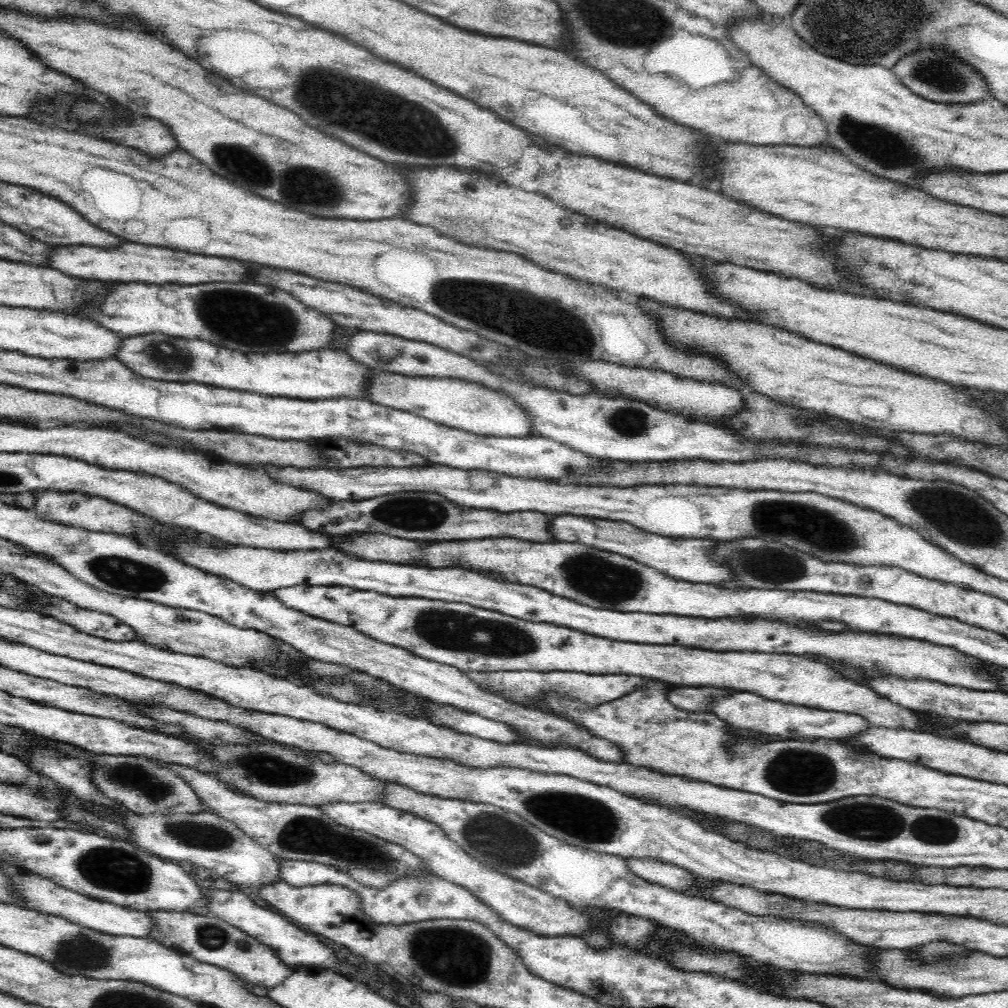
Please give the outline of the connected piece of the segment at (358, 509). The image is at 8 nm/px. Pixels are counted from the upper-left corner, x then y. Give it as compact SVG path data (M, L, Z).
M394 492L378 498L374 497L372 500L332 504L324 512L308 512L302 518L302 527L332 536L348 534L348 532L372 532L372 534L390 534L420 542L472 542L472 540L516 538L523 542L544 544L558 542L550 533L554 517L535 511L500 513L460 507L448 498L432 492Z

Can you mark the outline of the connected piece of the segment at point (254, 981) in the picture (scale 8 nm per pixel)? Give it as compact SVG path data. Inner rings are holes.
M150 911L148 913L152 920L155 920L155 927L149 932L148 939L184 955L192 956L200 962L228 970L246 985L264 988L267 995L270 990L280 986L288 976L295 974L294 967L284 964L269 946L224 920L182 912Z

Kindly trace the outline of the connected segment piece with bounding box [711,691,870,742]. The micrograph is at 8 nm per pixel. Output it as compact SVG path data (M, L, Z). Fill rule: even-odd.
M736 691L718 697L711 704L711 713L720 720L726 721L735 729L746 729L762 735L780 737L781 739L830 739L833 741L853 741L870 726L868 721L856 713L827 711L819 708L808 708L780 701L766 700L753 692Z

